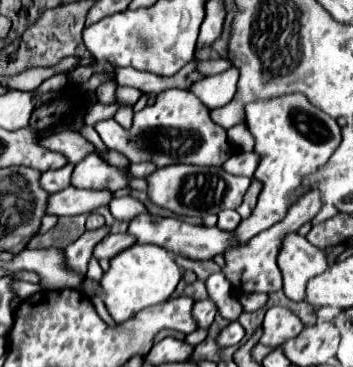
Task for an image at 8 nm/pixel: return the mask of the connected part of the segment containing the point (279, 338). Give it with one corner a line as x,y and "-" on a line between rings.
273,306
265,314
263,334
259,338
259,344
275,348
275,346
287,342
289,338
297,336
301,330
303,330
303,324
291,310
281,308
281,306

